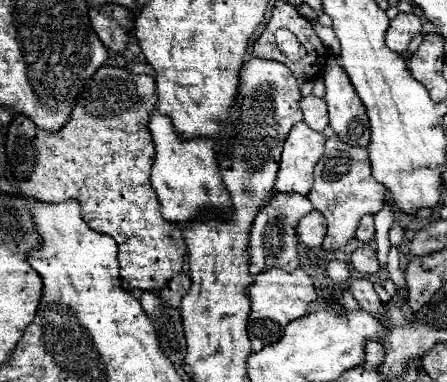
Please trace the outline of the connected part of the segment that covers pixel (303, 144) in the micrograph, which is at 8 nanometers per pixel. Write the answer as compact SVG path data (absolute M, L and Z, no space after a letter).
M296 123L284 143L276 191L308 195L312 189L312 171L324 153L326 135L312 131L306 123Z

